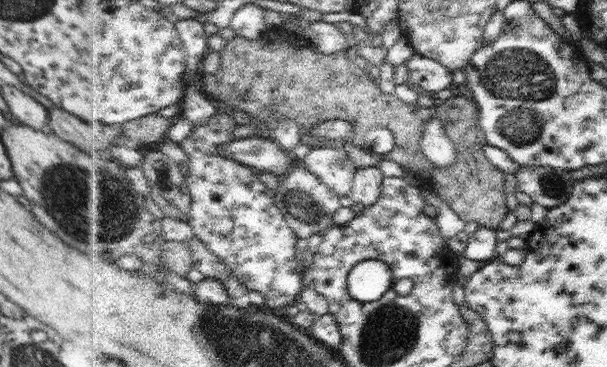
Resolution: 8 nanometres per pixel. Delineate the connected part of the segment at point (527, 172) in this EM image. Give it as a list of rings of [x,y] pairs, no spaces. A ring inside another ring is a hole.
[[[520,166],[516,174],[520,190],[548,209],[567,202],[573,191],[572,172],[551,167]]]

